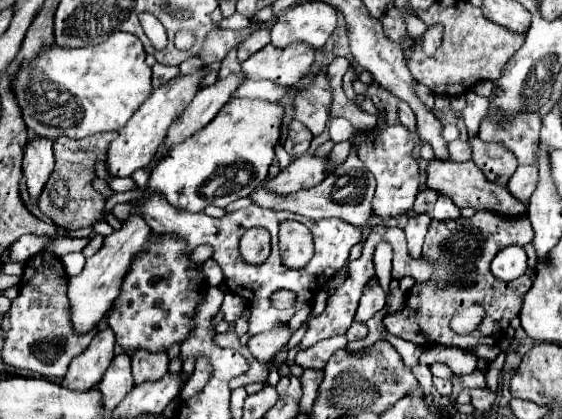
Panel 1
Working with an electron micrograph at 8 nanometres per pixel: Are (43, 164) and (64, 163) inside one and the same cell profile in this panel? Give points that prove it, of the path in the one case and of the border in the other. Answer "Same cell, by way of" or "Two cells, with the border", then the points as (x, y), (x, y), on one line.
Two cells, with the border (38, 204), (40, 194), (43, 192), (43, 187), (47, 184), (49, 177), (53, 174), (54, 171), (53, 140)

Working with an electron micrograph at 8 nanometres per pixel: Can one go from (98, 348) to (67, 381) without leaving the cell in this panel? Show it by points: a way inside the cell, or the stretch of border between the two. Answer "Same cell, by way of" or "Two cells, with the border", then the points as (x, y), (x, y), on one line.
Same cell, by way of (82, 367)

